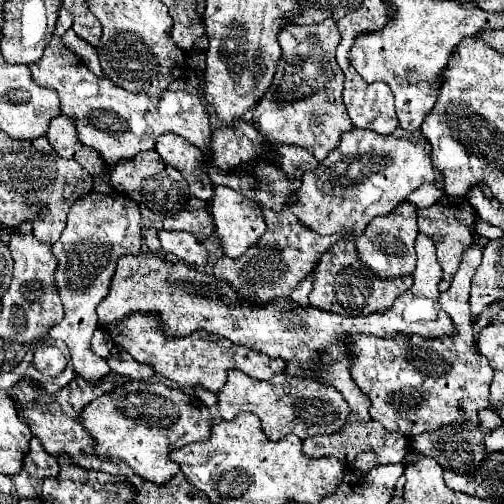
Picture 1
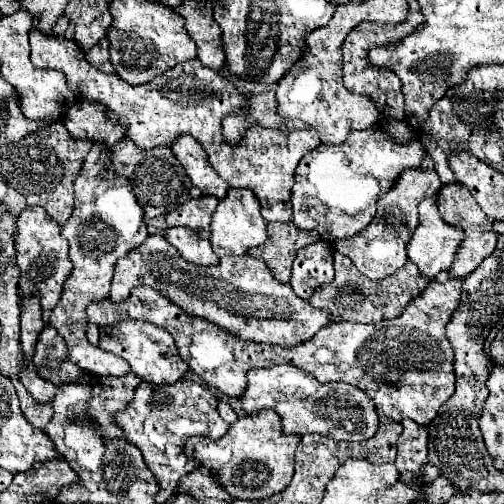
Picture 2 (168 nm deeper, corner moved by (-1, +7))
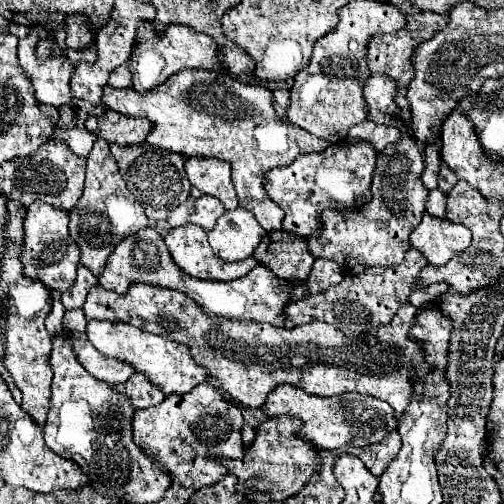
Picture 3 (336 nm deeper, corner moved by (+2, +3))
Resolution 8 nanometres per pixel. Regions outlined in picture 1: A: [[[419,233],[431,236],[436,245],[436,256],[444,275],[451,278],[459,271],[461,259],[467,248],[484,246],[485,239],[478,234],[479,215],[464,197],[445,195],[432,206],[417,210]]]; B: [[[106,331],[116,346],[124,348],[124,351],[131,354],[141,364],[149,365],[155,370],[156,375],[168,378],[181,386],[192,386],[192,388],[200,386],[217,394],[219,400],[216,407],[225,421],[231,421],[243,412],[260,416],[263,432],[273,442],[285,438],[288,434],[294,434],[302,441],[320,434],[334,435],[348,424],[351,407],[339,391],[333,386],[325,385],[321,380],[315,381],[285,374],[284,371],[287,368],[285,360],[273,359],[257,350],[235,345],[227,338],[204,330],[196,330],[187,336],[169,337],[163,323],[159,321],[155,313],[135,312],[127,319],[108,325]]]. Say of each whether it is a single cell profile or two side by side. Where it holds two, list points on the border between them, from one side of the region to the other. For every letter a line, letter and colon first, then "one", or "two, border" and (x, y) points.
A: one
B: two, border (283, 373), (261, 380), (240, 370), (231, 370), (218, 394)

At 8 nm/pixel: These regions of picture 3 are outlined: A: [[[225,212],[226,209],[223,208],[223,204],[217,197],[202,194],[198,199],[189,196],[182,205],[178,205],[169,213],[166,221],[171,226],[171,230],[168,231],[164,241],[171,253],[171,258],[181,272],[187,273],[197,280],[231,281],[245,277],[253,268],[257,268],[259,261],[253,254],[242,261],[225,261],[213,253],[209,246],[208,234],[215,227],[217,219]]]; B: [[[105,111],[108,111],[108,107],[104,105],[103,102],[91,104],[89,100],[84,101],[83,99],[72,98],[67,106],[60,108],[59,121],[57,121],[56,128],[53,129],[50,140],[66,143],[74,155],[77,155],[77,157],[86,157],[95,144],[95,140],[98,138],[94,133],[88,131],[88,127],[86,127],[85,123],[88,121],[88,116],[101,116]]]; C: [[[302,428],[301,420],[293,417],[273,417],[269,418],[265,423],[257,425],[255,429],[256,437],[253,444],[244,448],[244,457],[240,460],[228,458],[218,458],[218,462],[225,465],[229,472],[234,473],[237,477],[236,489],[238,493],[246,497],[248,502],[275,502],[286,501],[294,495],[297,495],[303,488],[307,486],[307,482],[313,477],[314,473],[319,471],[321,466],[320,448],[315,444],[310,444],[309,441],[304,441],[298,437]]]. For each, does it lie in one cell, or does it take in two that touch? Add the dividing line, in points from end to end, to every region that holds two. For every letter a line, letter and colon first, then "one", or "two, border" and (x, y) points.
A: two, border (171, 228), (193, 223), (198, 224), (207, 234)
B: one
C: one

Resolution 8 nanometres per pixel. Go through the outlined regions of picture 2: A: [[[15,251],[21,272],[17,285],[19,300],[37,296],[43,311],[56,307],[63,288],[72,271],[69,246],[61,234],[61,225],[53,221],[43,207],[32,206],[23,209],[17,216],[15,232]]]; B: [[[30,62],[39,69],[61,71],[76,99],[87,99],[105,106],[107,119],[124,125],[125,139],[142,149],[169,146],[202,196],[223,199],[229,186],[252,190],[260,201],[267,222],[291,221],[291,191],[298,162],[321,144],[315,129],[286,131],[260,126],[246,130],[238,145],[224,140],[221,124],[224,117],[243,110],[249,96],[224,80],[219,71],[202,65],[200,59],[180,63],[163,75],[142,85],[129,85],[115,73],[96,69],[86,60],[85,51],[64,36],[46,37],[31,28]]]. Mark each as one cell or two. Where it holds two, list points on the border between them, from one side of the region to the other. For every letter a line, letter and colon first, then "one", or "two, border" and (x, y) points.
A: one
B: two, border (169, 146), (181, 134), (189, 134), (205, 150), (209, 165), (229, 185)

